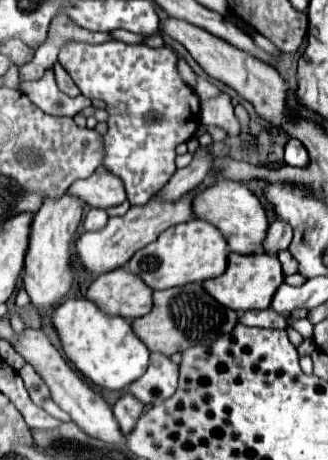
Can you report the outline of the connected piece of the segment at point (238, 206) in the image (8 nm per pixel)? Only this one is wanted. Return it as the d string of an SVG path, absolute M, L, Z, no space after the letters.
M221 180L221 182L213 184L211 188L207 188L195 196L193 212L197 218L203 218L203 220L211 222L213 226L217 226L223 232L223 236L227 238L227 244L233 252L239 252L239 254L263 252L263 240L269 230L267 212L261 206L259 198L245 184L231 182L231 180Z

